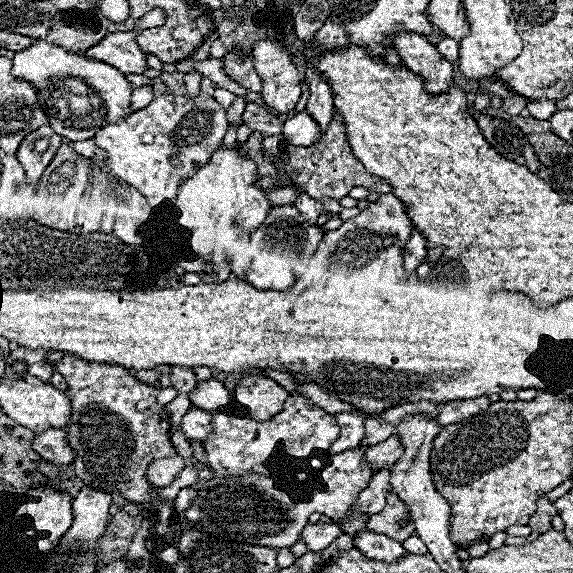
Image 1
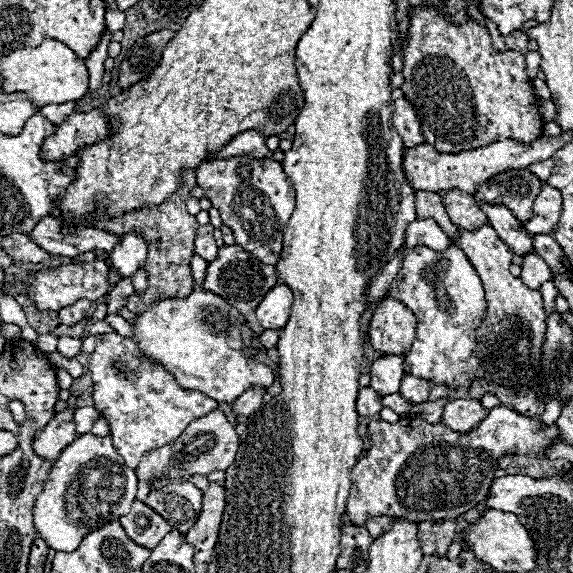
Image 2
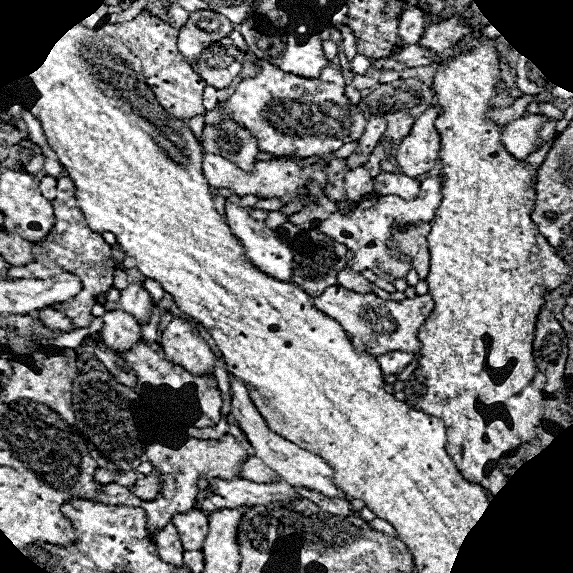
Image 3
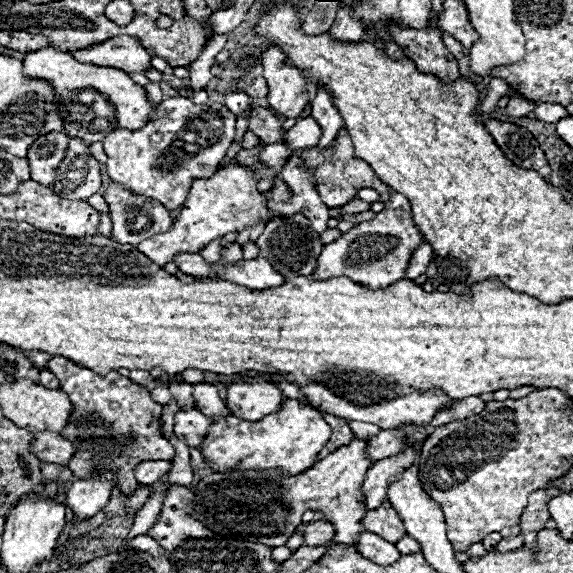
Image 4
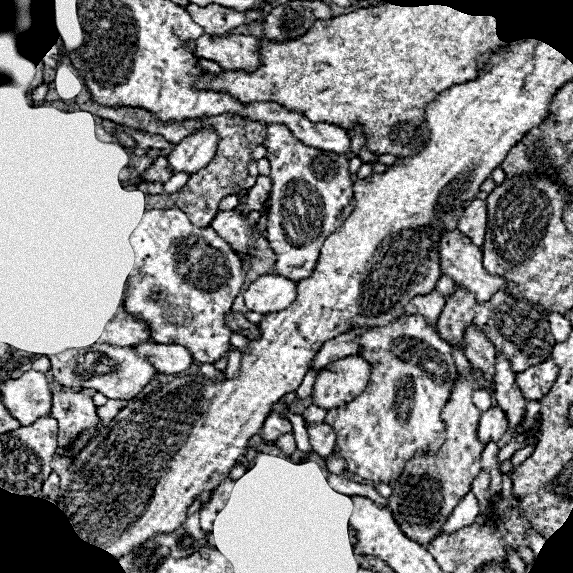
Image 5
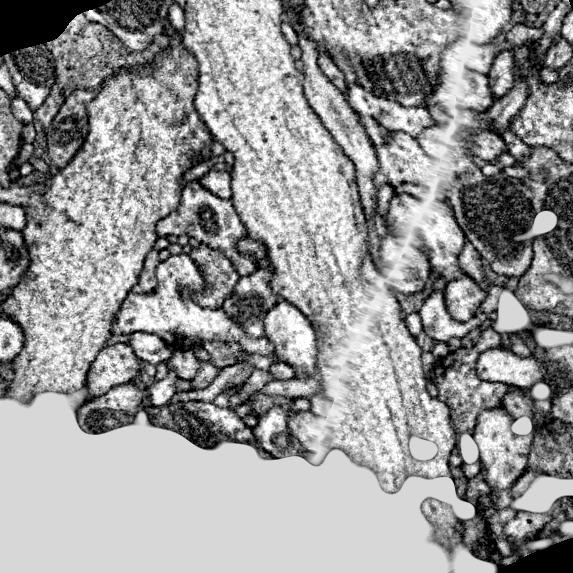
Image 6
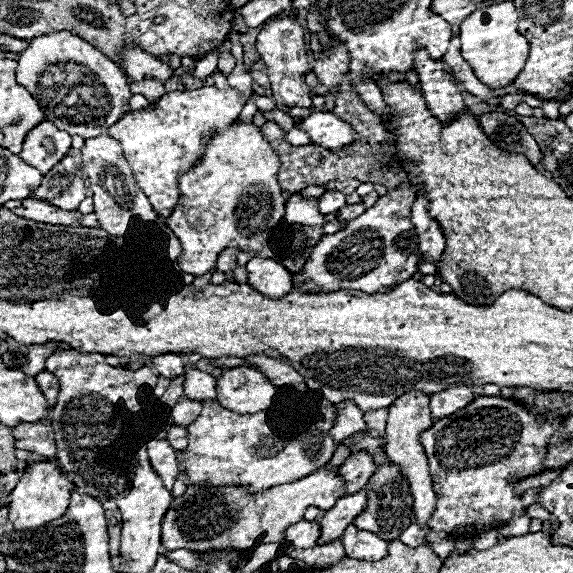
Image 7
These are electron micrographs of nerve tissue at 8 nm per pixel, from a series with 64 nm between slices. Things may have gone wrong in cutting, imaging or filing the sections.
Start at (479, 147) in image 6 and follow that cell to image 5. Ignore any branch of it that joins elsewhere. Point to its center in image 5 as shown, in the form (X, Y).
(494, 423)

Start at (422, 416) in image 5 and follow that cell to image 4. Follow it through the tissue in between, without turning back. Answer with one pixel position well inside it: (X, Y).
(289, 441)

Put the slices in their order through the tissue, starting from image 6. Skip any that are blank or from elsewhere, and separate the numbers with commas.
6, 3, 4, 1, 2, 7, 5

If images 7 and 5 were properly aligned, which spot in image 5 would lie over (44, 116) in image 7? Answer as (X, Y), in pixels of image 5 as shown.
(5, 380)

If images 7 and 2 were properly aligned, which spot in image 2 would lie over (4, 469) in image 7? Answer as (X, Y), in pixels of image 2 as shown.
(464, 572)

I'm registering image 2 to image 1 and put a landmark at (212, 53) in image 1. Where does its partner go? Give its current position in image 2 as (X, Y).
(54, 349)

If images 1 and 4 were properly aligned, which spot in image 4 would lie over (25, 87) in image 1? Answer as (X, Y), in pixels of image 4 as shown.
(33, 89)

